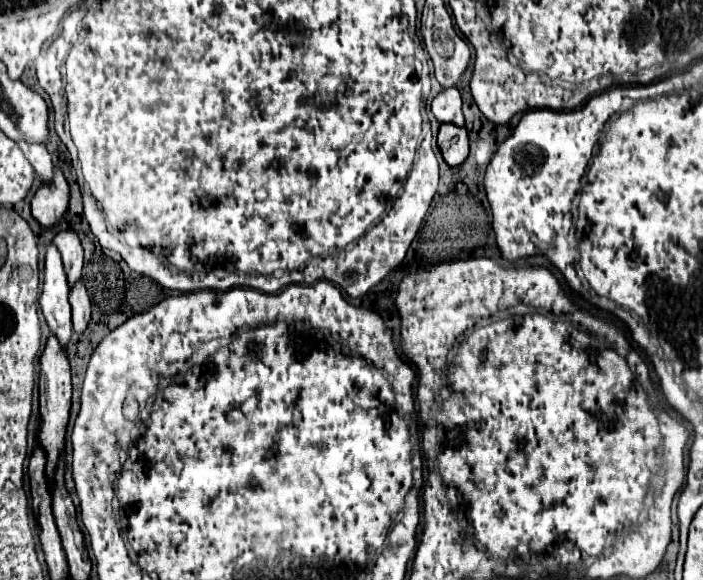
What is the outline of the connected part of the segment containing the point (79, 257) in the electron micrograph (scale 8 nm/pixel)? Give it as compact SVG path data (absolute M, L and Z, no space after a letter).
M63 229L55 235L53 243L57 245L57 249L63 257L67 281L71 287L75 281L81 279L81 269L83 269L83 247L79 241L79 235L73 229Z

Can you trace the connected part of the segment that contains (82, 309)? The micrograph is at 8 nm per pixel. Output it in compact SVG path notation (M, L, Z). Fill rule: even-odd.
M83 281L73 285L73 289L69 293L69 303L73 307L73 329L77 333L81 333L81 331L85 331L89 317L91 317L91 301L89 301Z

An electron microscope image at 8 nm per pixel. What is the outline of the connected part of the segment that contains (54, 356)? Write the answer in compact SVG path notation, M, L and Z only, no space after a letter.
M55 337L47 339L45 351L39 357L39 401L41 401L41 425L39 425L39 445L43 445L47 453L47 477L51 481L57 459L65 449L65 427L69 421L71 407L71 371L69 371L69 355L65 349L59 349Z

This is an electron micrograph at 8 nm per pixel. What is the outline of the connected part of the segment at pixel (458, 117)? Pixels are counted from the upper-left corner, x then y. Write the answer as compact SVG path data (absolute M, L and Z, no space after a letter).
M457 87L441 89L431 101L431 111L437 117L439 123L455 123L463 125L463 113L461 113L461 93Z

